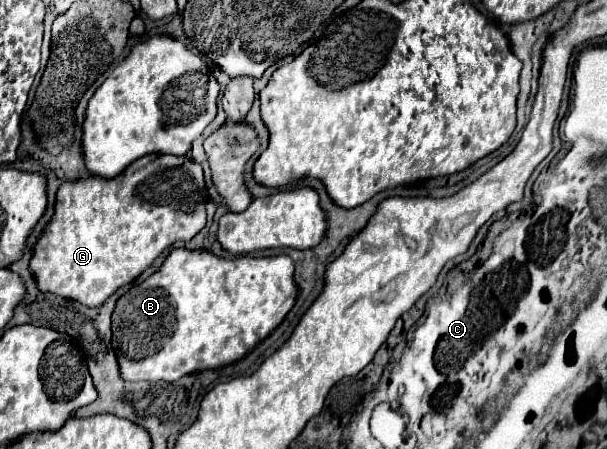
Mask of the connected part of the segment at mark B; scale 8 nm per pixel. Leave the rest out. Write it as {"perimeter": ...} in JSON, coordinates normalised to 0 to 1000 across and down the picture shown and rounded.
{"perimeter":[[[282,555],[269,590],[236,630],[196,661],[186,706],[183,768],[206,849],[292,849],[301,835],[361,822],[394,804],[430,764],[476,697],[489,661],[483,577],[456,572],[354,572],[341,559]]]}

